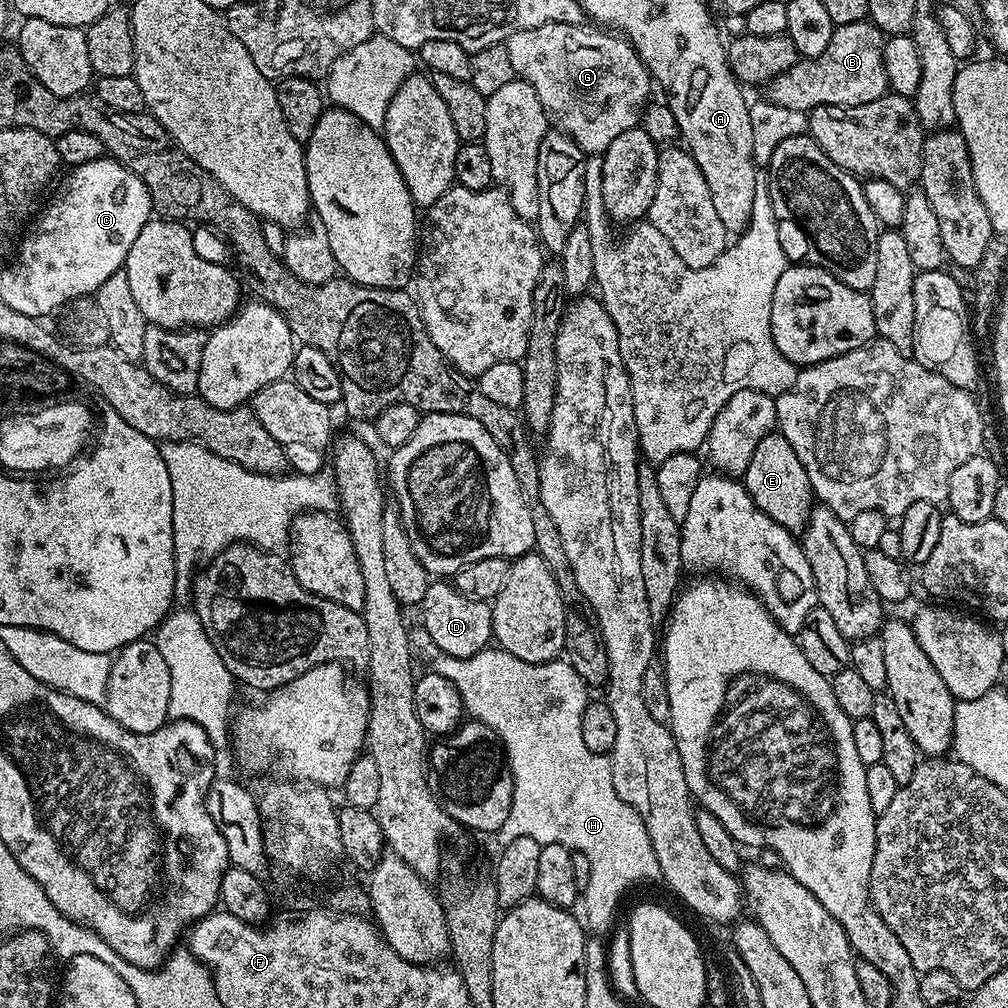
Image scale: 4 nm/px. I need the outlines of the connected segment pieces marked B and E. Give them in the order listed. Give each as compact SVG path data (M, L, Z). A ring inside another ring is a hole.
M865 18L849 24L837 24L832 29L830 46L822 54L800 58L790 70L778 74L766 85L766 99L789 110L810 113L812 108L831 104L834 107L854 107L874 102L889 91L884 65L885 33Z
M774 430L754 450L750 457L750 466L746 466L742 483L750 498L762 510L762 514L770 514L778 526L793 534L803 533L814 507L812 483L806 474L806 466L798 462L798 454L794 454L794 446L779 431Z

